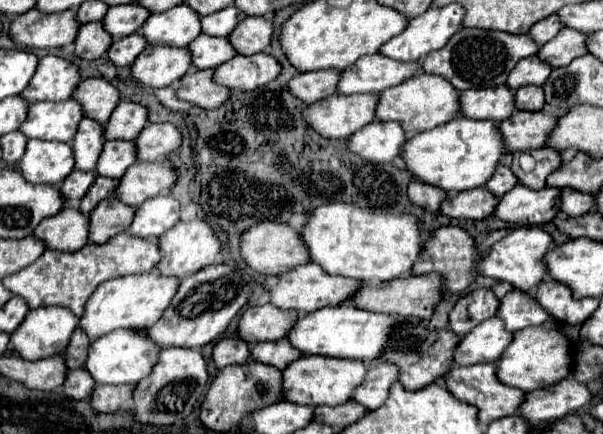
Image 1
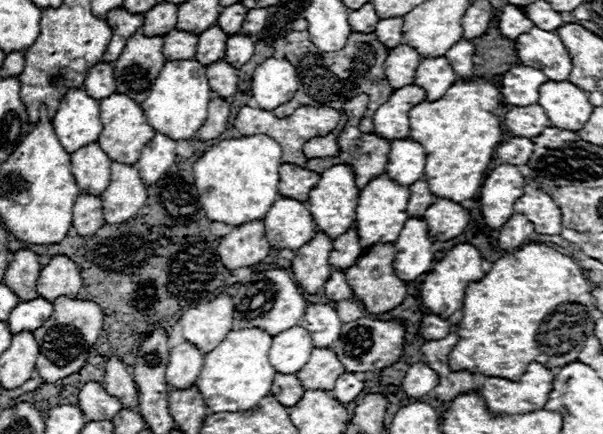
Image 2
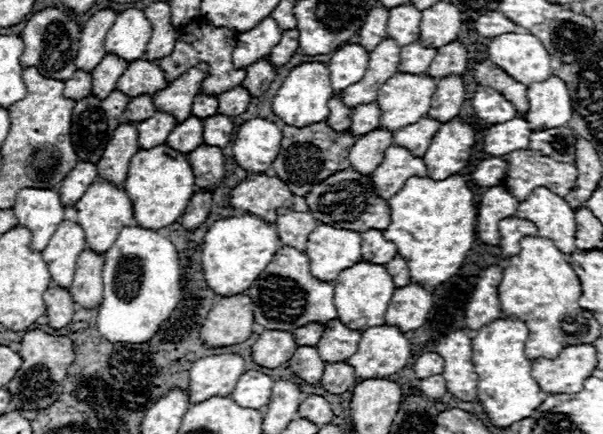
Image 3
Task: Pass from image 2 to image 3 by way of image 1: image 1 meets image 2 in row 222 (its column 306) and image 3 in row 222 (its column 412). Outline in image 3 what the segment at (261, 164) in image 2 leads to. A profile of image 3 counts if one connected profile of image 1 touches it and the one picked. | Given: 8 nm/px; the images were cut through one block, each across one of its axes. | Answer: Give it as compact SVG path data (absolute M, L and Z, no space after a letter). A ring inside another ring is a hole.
M250 214L222 218L212 224L202 244L200 264L202 264L204 280L208 288L222 298L242 294L252 286L256 276L264 272L264 268L272 262L272 256L280 248L282 248L282 242L278 240L276 230L270 224L262 222L260 218Z

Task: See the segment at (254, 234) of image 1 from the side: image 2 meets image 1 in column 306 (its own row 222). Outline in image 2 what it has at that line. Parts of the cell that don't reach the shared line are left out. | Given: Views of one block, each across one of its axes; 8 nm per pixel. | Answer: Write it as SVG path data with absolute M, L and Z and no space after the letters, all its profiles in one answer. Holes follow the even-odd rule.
M262 220L242 224L224 236L218 244L218 256L228 270L260 264L270 254L270 244L264 234Z

